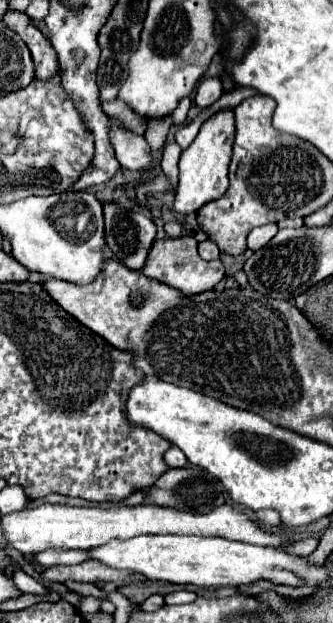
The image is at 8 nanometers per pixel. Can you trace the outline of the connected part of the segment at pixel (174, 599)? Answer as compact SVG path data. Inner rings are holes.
M181 590L165 595L164 601L166 605L180 605L191 603L196 600L196 597L194 592Z

